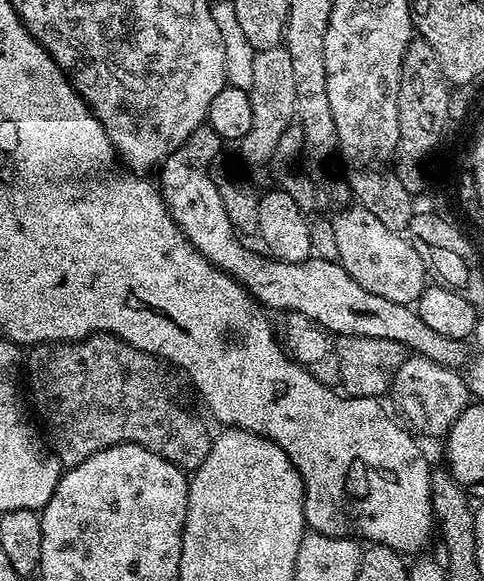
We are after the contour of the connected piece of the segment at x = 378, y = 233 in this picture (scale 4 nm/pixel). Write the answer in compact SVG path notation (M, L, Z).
M352 204L341 210L344 211L332 218L335 239L338 240L340 265L346 268L346 272L350 272L350 276L354 276L354 280L358 280L358 284L362 284L362 288L376 293L377 296L382 296L385 300L394 300L394 304L403 306L415 304L422 296L426 285L426 267L418 252L414 252L414 248L408 243L407 237L403 233L386 228L386 224L382 224L382 220L374 216L374 212L370 212L362 205Z

